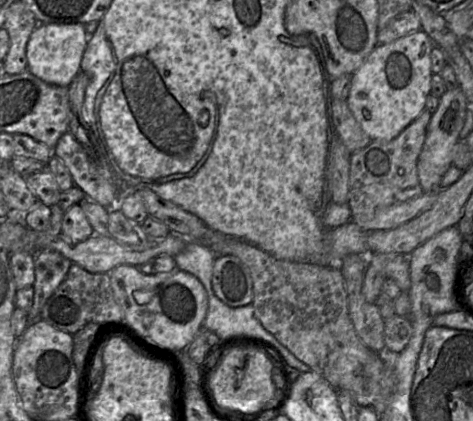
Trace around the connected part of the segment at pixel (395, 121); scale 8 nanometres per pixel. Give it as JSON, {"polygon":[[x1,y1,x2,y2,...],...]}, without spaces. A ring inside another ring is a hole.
{"polygon":[[413,32,391,43,377,45,351,75,346,102,371,140,396,138,425,109,431,90,431,51,434,46,425,32]]}

